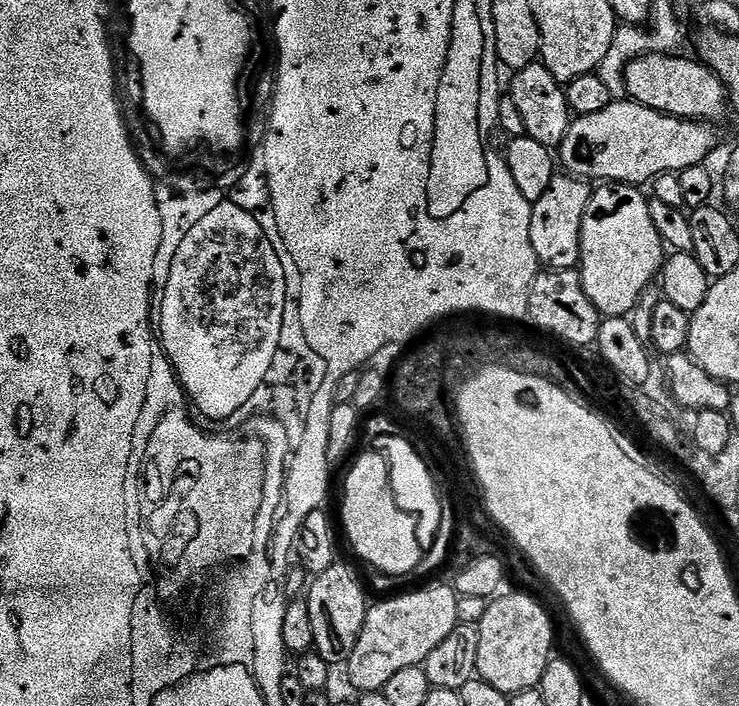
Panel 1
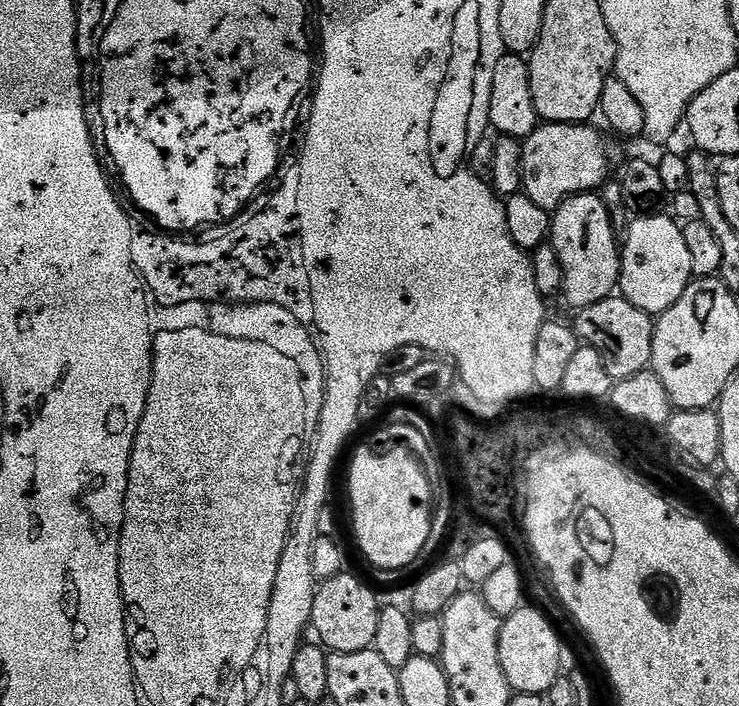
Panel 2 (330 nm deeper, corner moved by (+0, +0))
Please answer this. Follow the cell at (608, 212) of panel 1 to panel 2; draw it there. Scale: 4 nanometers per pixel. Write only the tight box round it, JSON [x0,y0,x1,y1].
[550,195,622,309]

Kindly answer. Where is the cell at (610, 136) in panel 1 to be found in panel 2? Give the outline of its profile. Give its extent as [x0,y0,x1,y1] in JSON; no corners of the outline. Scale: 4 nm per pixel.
[522,123,612,213]

